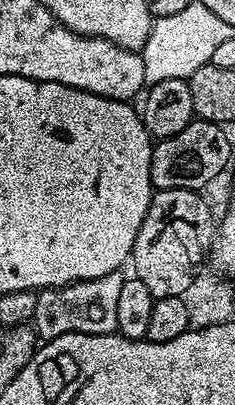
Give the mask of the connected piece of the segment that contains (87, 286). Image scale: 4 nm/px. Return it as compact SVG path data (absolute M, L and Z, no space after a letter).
M112 270L101 278L82 280L80 283L67 284L65 287L42 289L32 320L36 335L46 342L67 333L115 332L118 294L125 280L122 271Z

